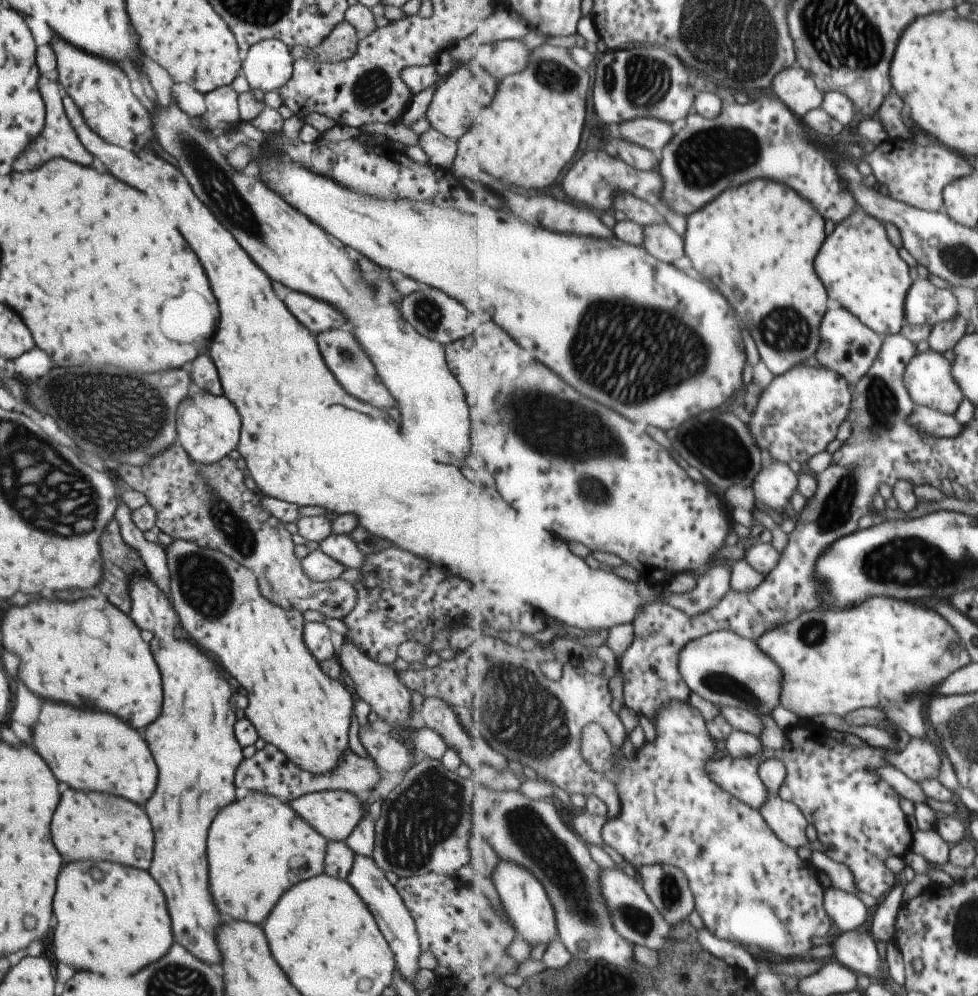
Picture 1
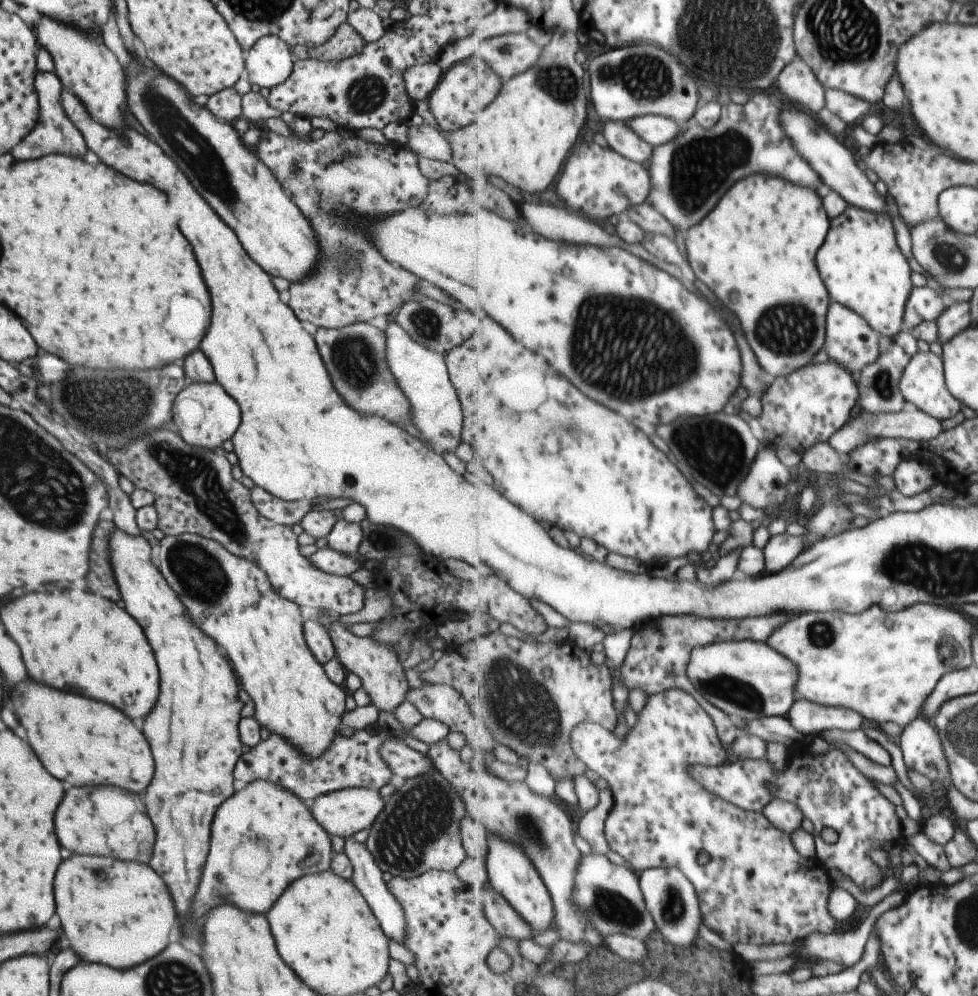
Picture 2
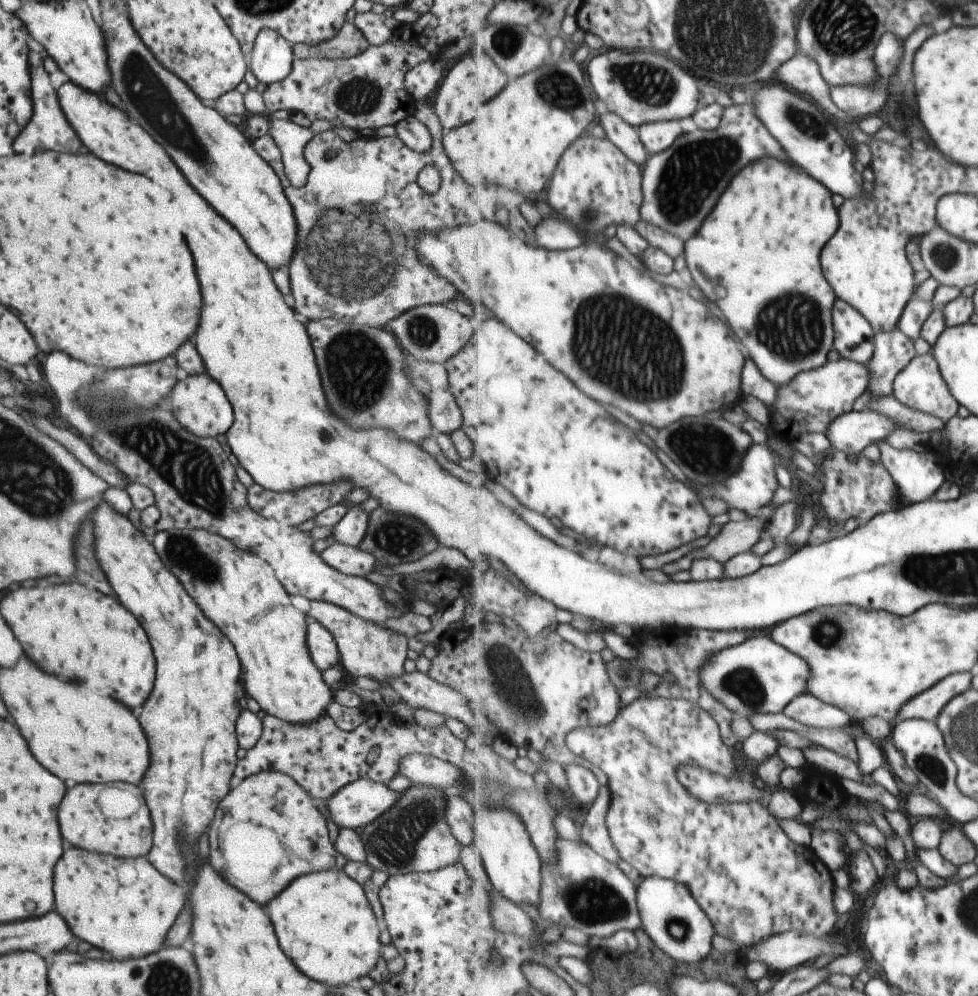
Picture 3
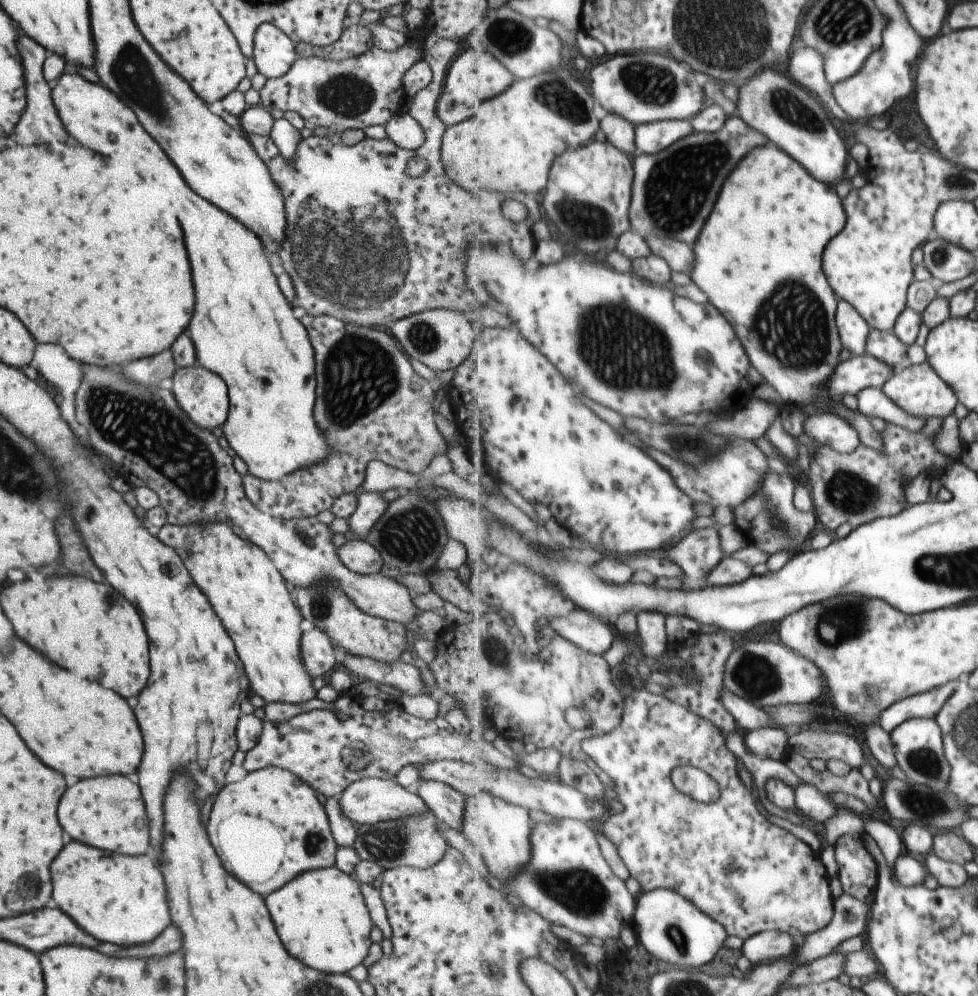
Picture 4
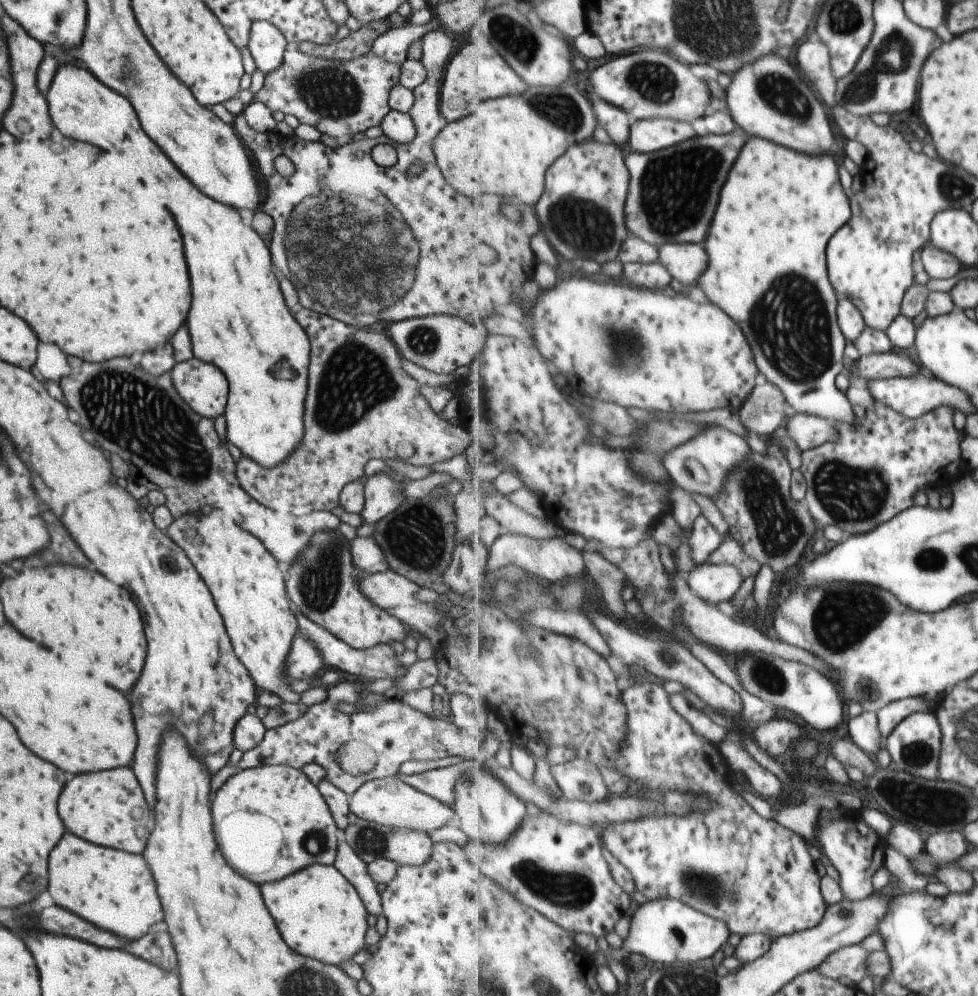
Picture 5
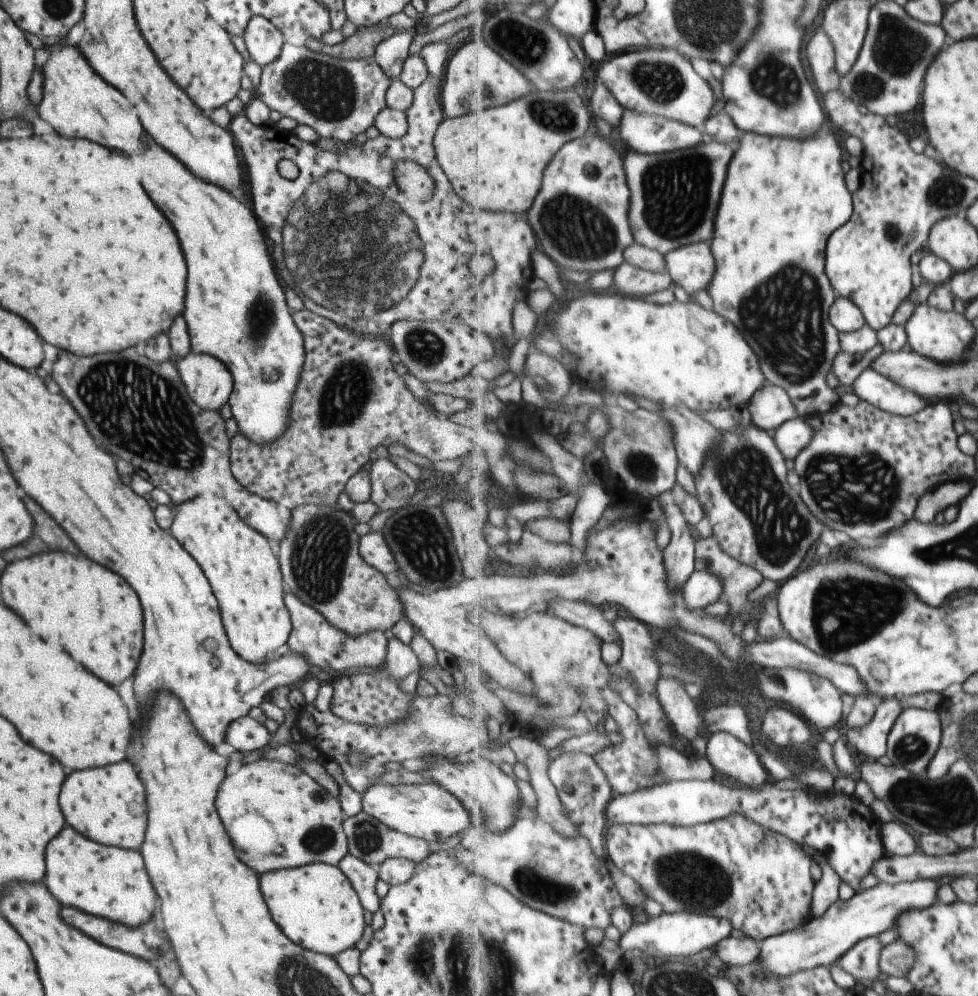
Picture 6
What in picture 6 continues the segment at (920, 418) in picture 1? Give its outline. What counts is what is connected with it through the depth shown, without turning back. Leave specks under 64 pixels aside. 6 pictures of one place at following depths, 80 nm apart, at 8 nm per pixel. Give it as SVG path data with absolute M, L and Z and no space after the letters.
M797 416L797 418L787 420L781 428L772 432L781 454L787 460L795 460L811 444L813 434L815 434L815 423L818 423L818 419L811 420Z

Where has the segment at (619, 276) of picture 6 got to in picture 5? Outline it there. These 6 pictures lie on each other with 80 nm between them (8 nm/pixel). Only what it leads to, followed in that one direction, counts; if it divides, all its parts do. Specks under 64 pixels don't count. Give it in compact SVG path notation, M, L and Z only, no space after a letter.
M658 262L625 263L621 277L624 281L641 288L651 288L651 290L663 290L671 284L671 274L669 270Z

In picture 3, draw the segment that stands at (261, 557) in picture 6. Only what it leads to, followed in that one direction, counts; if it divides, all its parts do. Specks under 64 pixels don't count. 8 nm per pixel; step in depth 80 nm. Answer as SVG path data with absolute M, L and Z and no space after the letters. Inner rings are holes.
M203 528L156 532L151 545L155 548L161 564L167 566L171 574L179 580L177 584L181 584L189 592L189 596L197 600L205 616L209 616L209 620L213 620L213 624L217 624L217 628L233 644L239 664L241 664L243 686L264 715L275 716L287 724L311 724L327 716L325 712L327 704L336 702L333 698L334 692L322 681L321 672L309 658L305 645L304 615L291 606L287 592L281 588L279 580L273 576L269 564L265 564L255 554L235 548L229 540L221 538L219 534L207 532ZM207 598L217 608L207 608Z

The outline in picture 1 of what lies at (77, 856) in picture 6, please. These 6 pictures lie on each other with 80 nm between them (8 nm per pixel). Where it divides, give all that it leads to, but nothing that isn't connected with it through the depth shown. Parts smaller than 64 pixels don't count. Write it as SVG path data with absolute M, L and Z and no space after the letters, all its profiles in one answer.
M85 860L69 862L57 874L55 896L53 896L53 916L57 920L53 930L55 960L59 964L65 964L77 970L93 970L99 974L119 976L119 968L127 972L135 972L147 962L161 958L167 952L169 944L173 942L173 936L171 936L171 922L165 908L165 900L155 880L143 870L121 866L115 862L97 862L95 878L93 878L93 874L89 874L89 866L93 868L93 864Z

